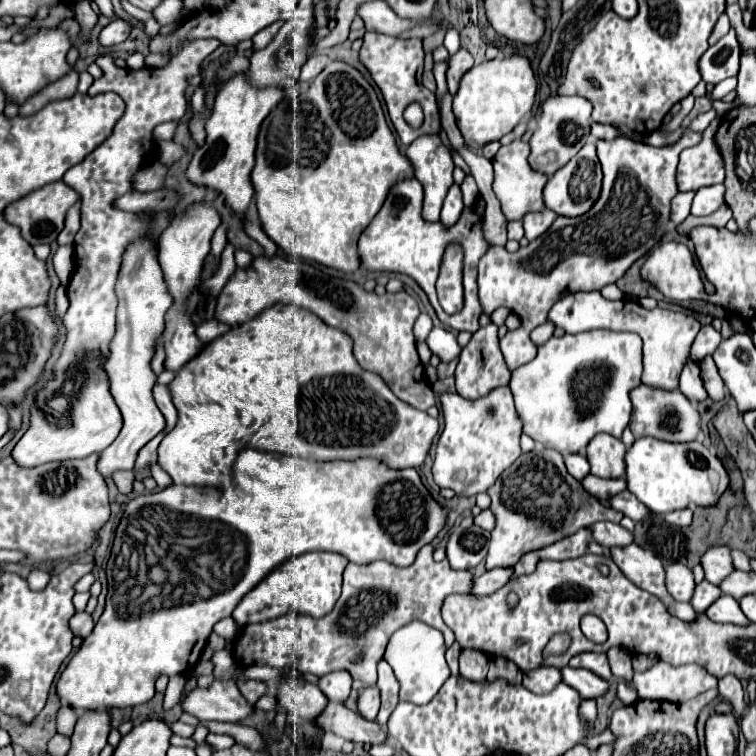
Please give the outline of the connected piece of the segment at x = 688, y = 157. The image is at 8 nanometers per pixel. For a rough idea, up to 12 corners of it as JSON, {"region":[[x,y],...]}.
{"region":[[718,119],[698,145],[680,153],[678,189],[696,191],[724,181],[714,147]]}

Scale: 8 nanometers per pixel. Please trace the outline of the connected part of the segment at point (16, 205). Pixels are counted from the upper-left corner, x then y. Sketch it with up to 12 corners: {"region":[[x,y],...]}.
{"region":[[64,181],[14,201],[6,221],[30,245],[52,243],[80,195]]}

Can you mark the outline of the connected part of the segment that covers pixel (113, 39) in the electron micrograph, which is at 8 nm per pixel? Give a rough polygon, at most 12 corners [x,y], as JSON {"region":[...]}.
{"region":[[114,19],[102,29],[98,41],[106,47],[126,41],[132,25]]}

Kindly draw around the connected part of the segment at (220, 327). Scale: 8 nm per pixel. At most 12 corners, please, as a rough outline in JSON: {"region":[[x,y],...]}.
{"region":[[218,319],[204,321],[196,327],[202,343],[210,343],[218,335],[226,333],[226,323]]}

